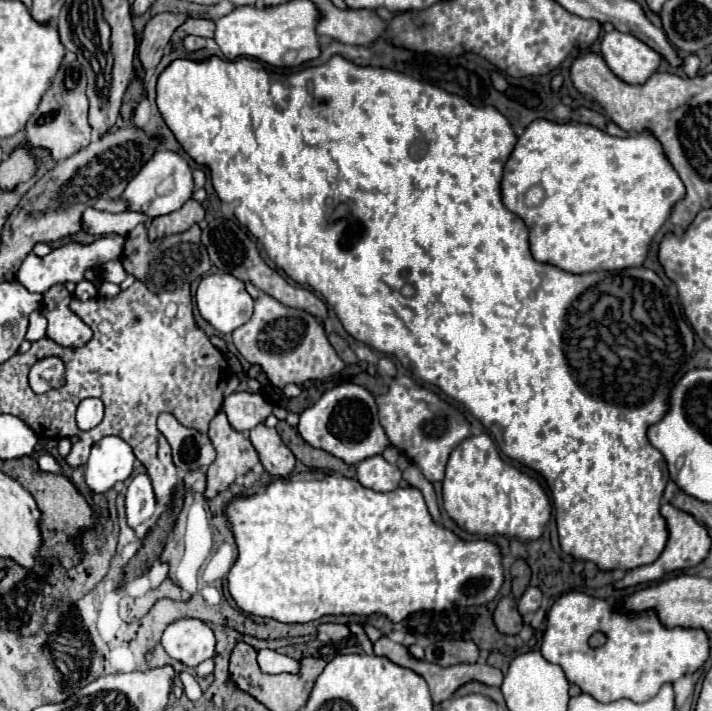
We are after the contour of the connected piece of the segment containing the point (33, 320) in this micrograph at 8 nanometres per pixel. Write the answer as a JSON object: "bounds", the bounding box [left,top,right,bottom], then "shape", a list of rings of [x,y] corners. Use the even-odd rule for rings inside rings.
{"bounds":[26,311,46,341],"shape":[[[34,311],[30,315],[30,327],[28,327],[28,333],[26,333],[26,339],[28,341],[38,341],[46,335],[46,317],[40,313],[40,311]]]}

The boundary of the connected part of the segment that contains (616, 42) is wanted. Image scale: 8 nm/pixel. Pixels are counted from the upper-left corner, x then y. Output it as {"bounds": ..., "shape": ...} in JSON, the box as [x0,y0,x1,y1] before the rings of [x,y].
{"bounds":[600,29,662,85],"shape":[[[616,29],[600,37],[600,53],[616,77],[634,85],[644,83],[662,61],[646,43]]]}

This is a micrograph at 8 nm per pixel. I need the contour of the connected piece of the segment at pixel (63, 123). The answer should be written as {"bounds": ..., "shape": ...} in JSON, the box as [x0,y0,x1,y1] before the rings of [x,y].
{"bounds":[28,61,92,161],"shape":[[[78,61],[64,63],[54,81],[52,87],[46,91],[46,95],[40,101],[40,107],[30,117],[28,125],[28,141],[36,147],[46,147],[52,151],[52,157],[56,161],[68,159],[70,155],[78,153],[90,143],[92,127],[88,123],[88,99],[86,99],[86,75],[82,75],[82,65]]]}

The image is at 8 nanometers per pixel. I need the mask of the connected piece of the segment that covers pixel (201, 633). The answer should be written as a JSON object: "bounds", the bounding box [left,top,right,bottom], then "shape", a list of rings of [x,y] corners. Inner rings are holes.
{"bounds":[160,619,216,667],"shape":[[[180,619],[166,627],[160,643],[172,659],[188,667],[196,667],[198,663],[214,655],[216,639],[212,629],[204,621]]]}

